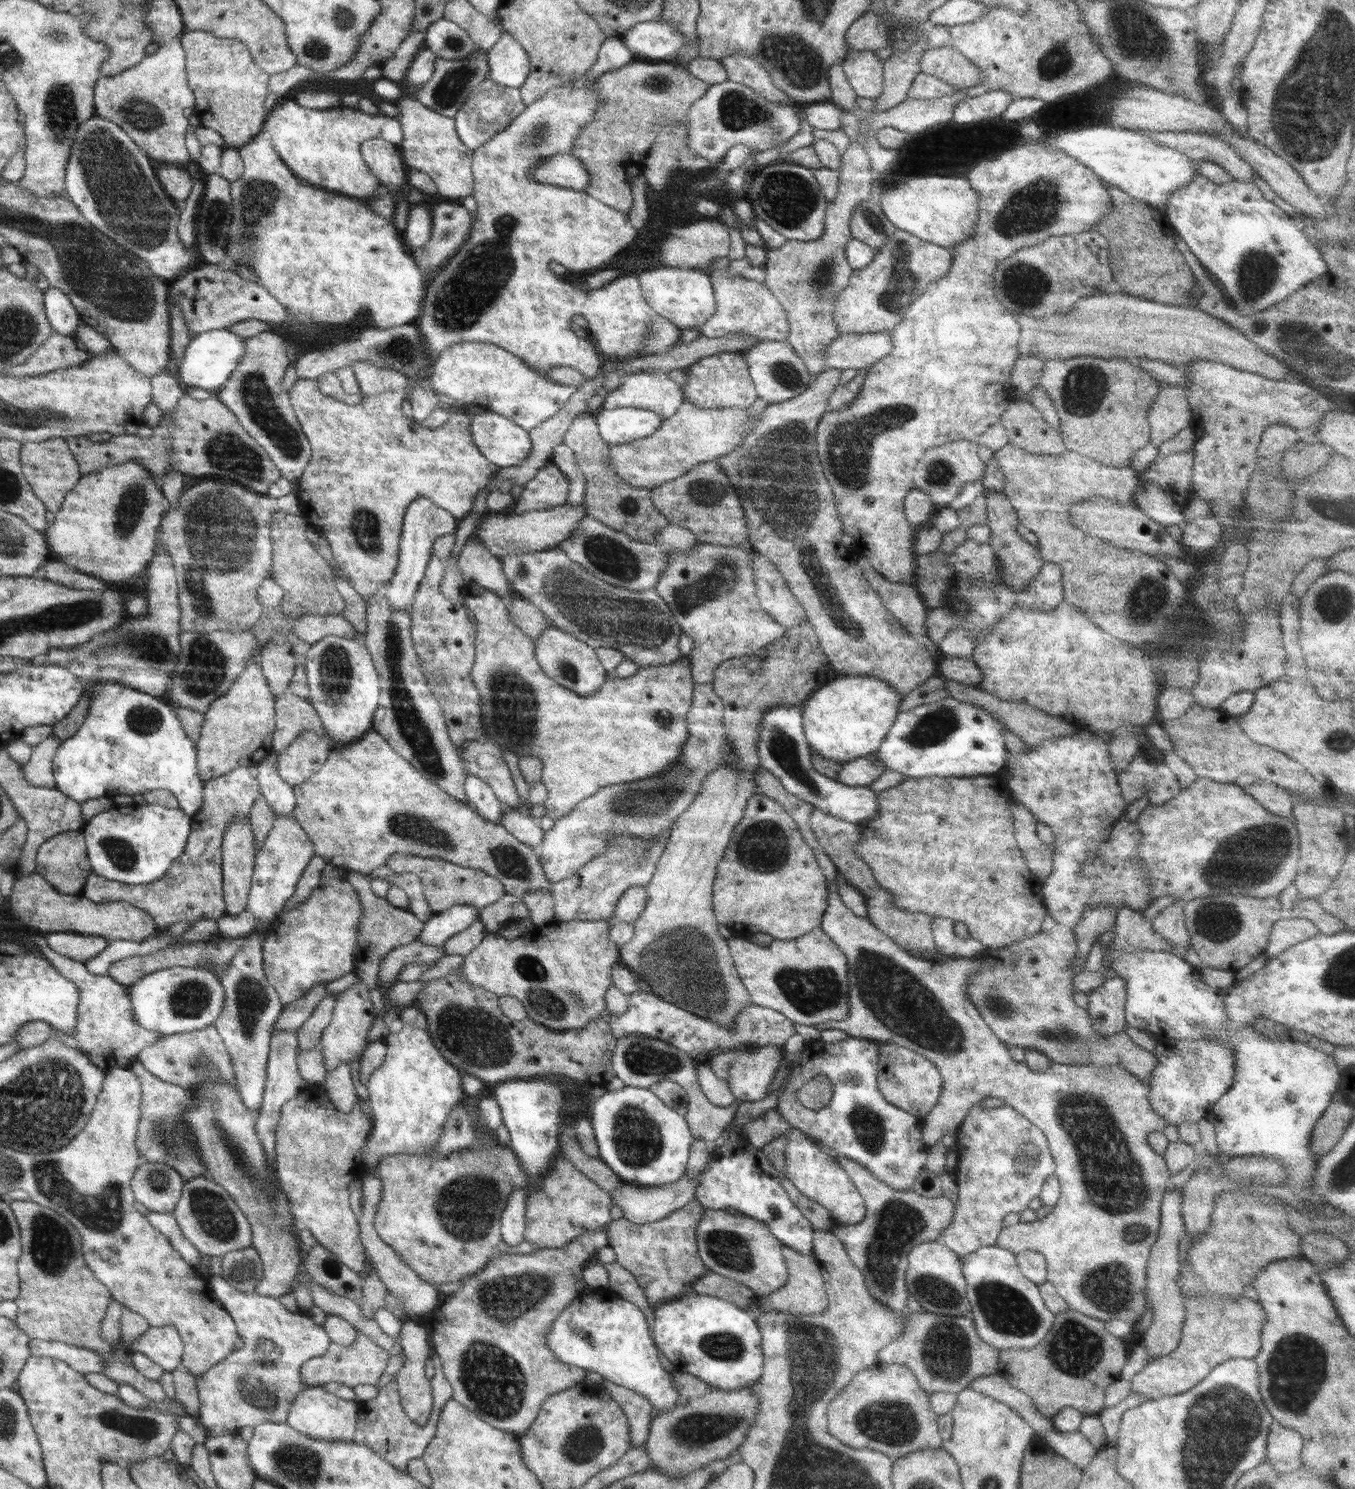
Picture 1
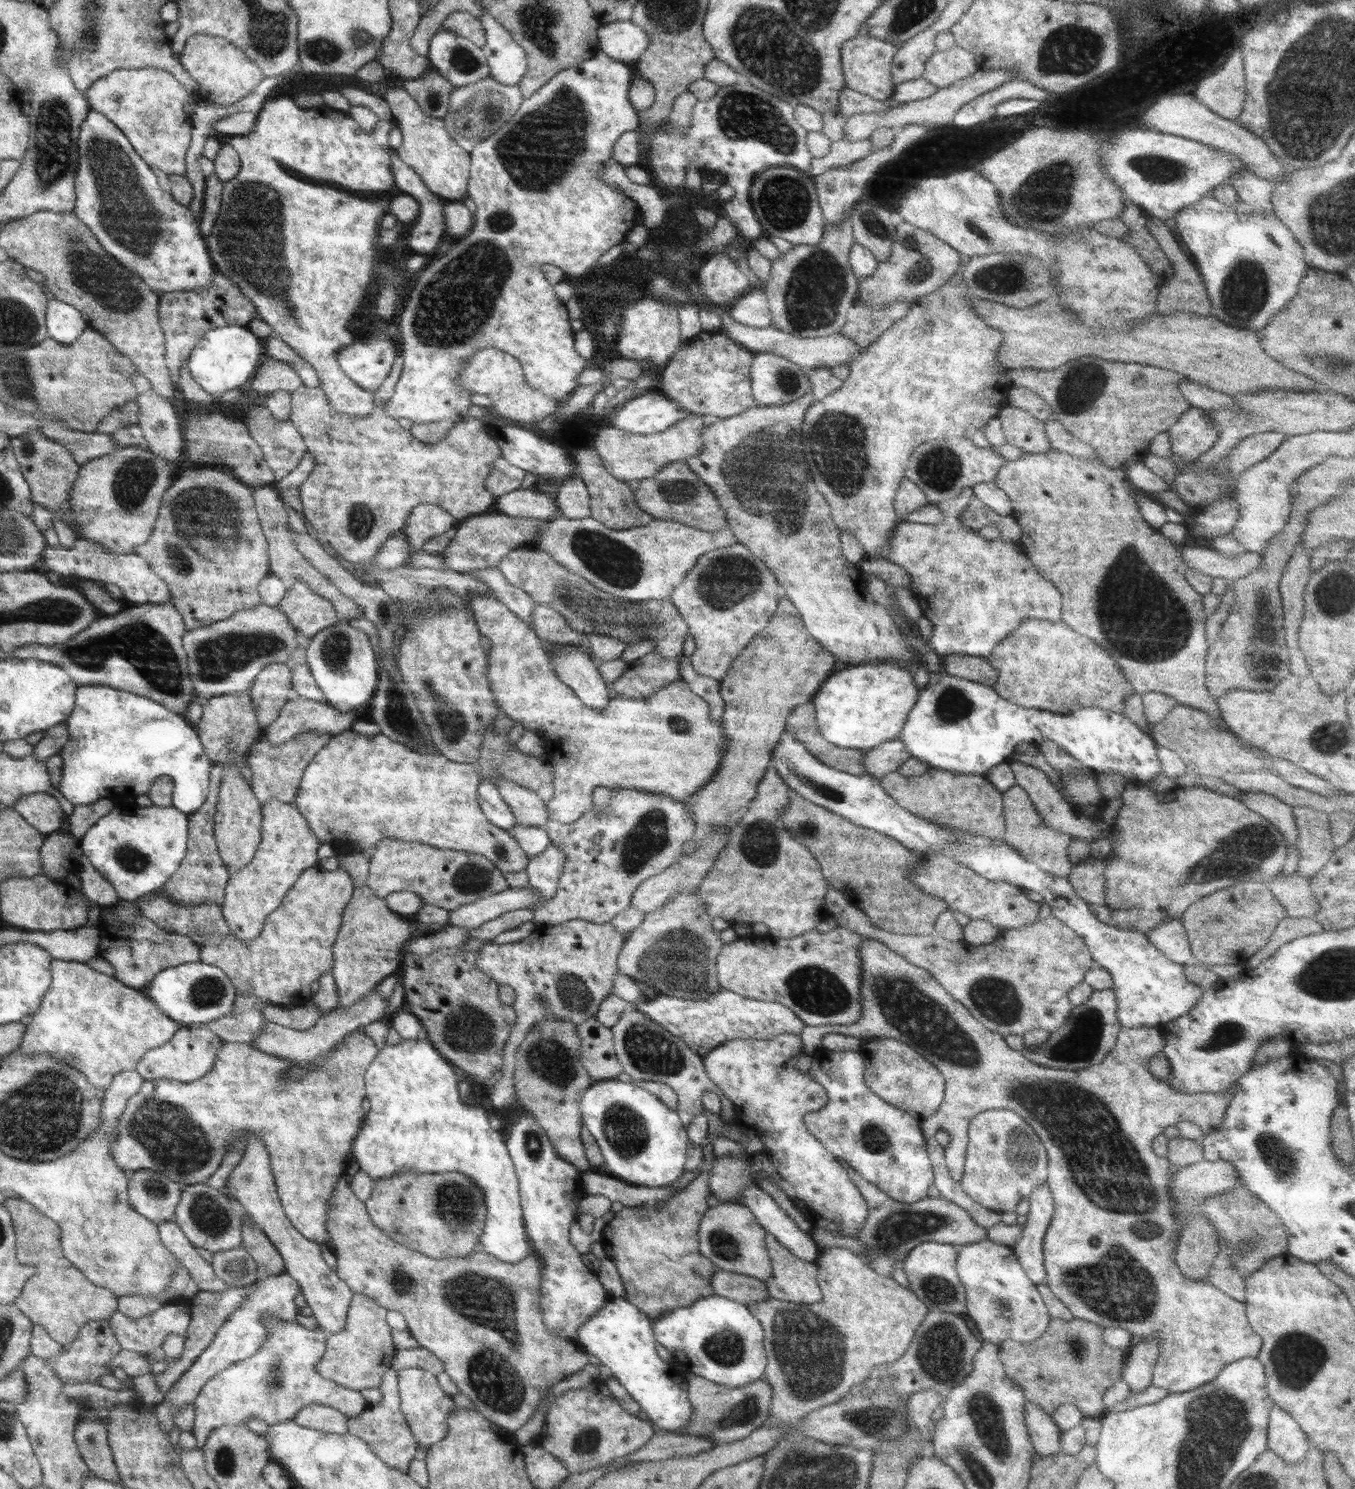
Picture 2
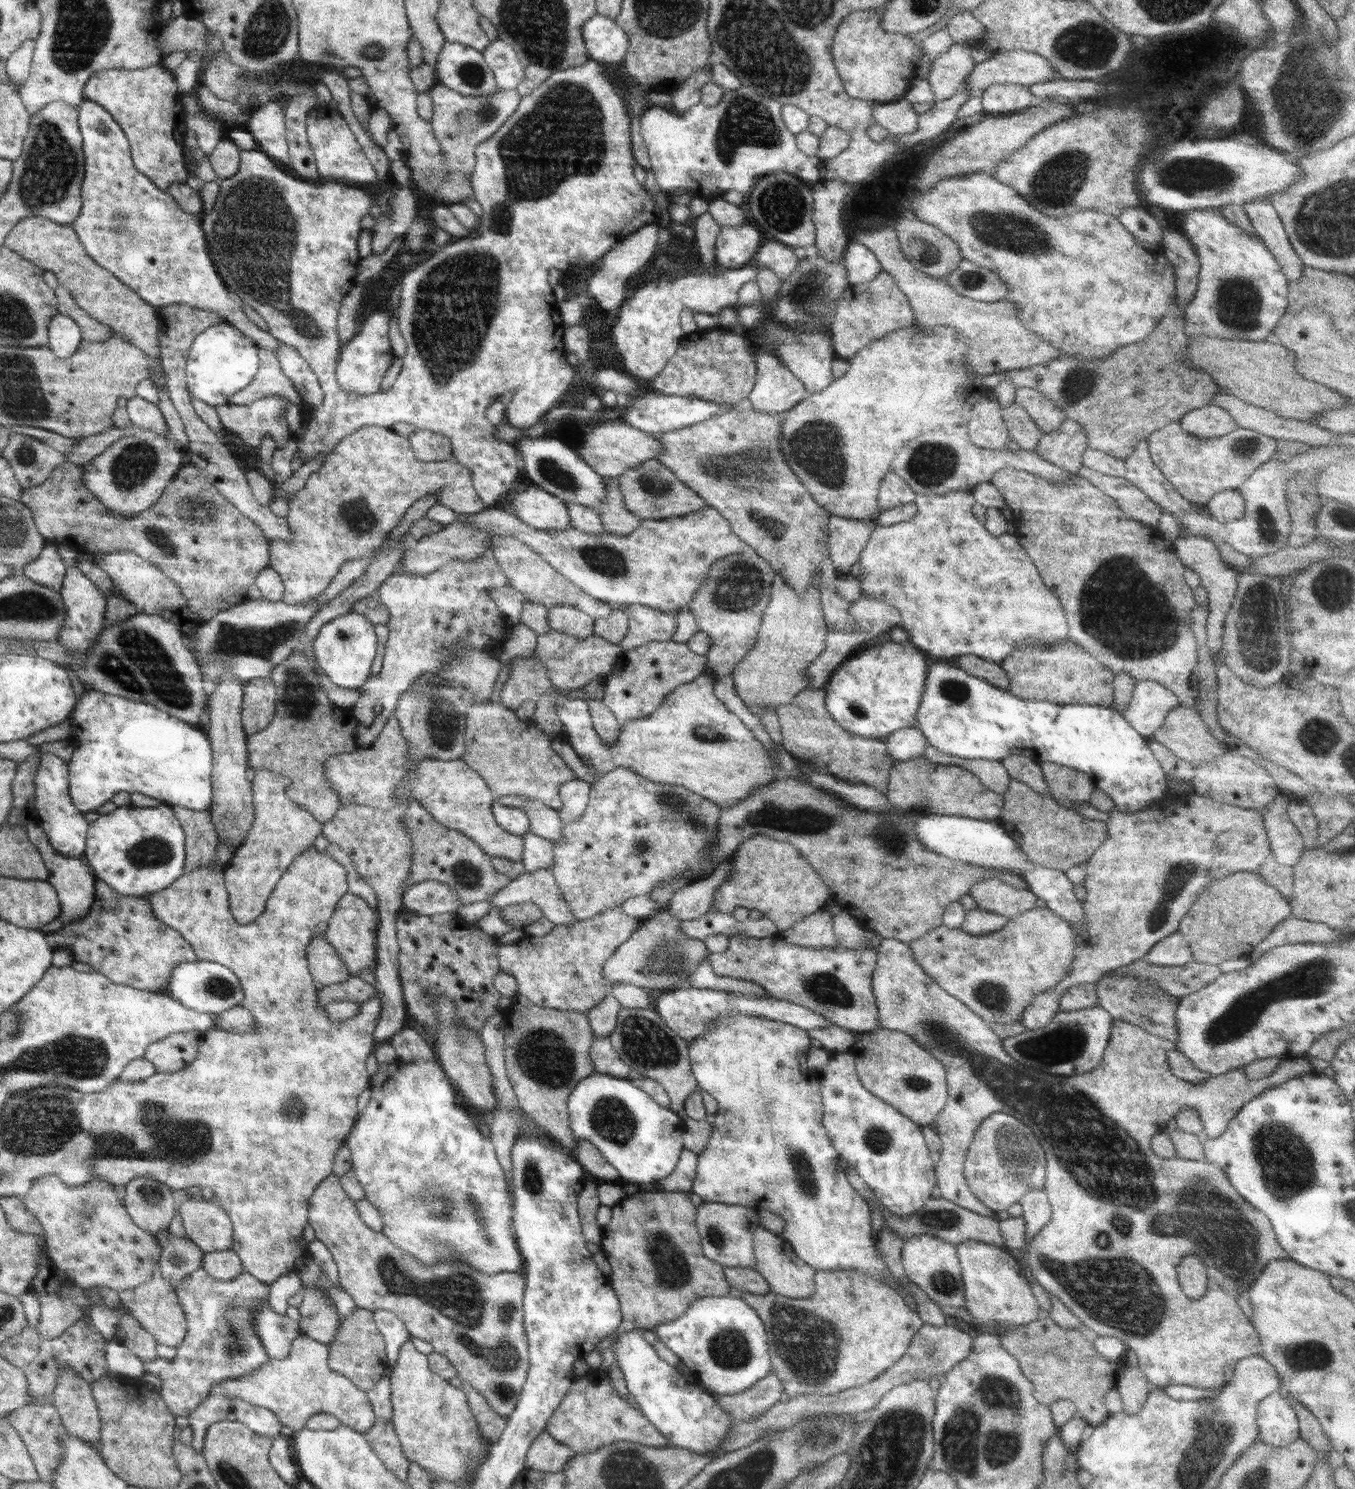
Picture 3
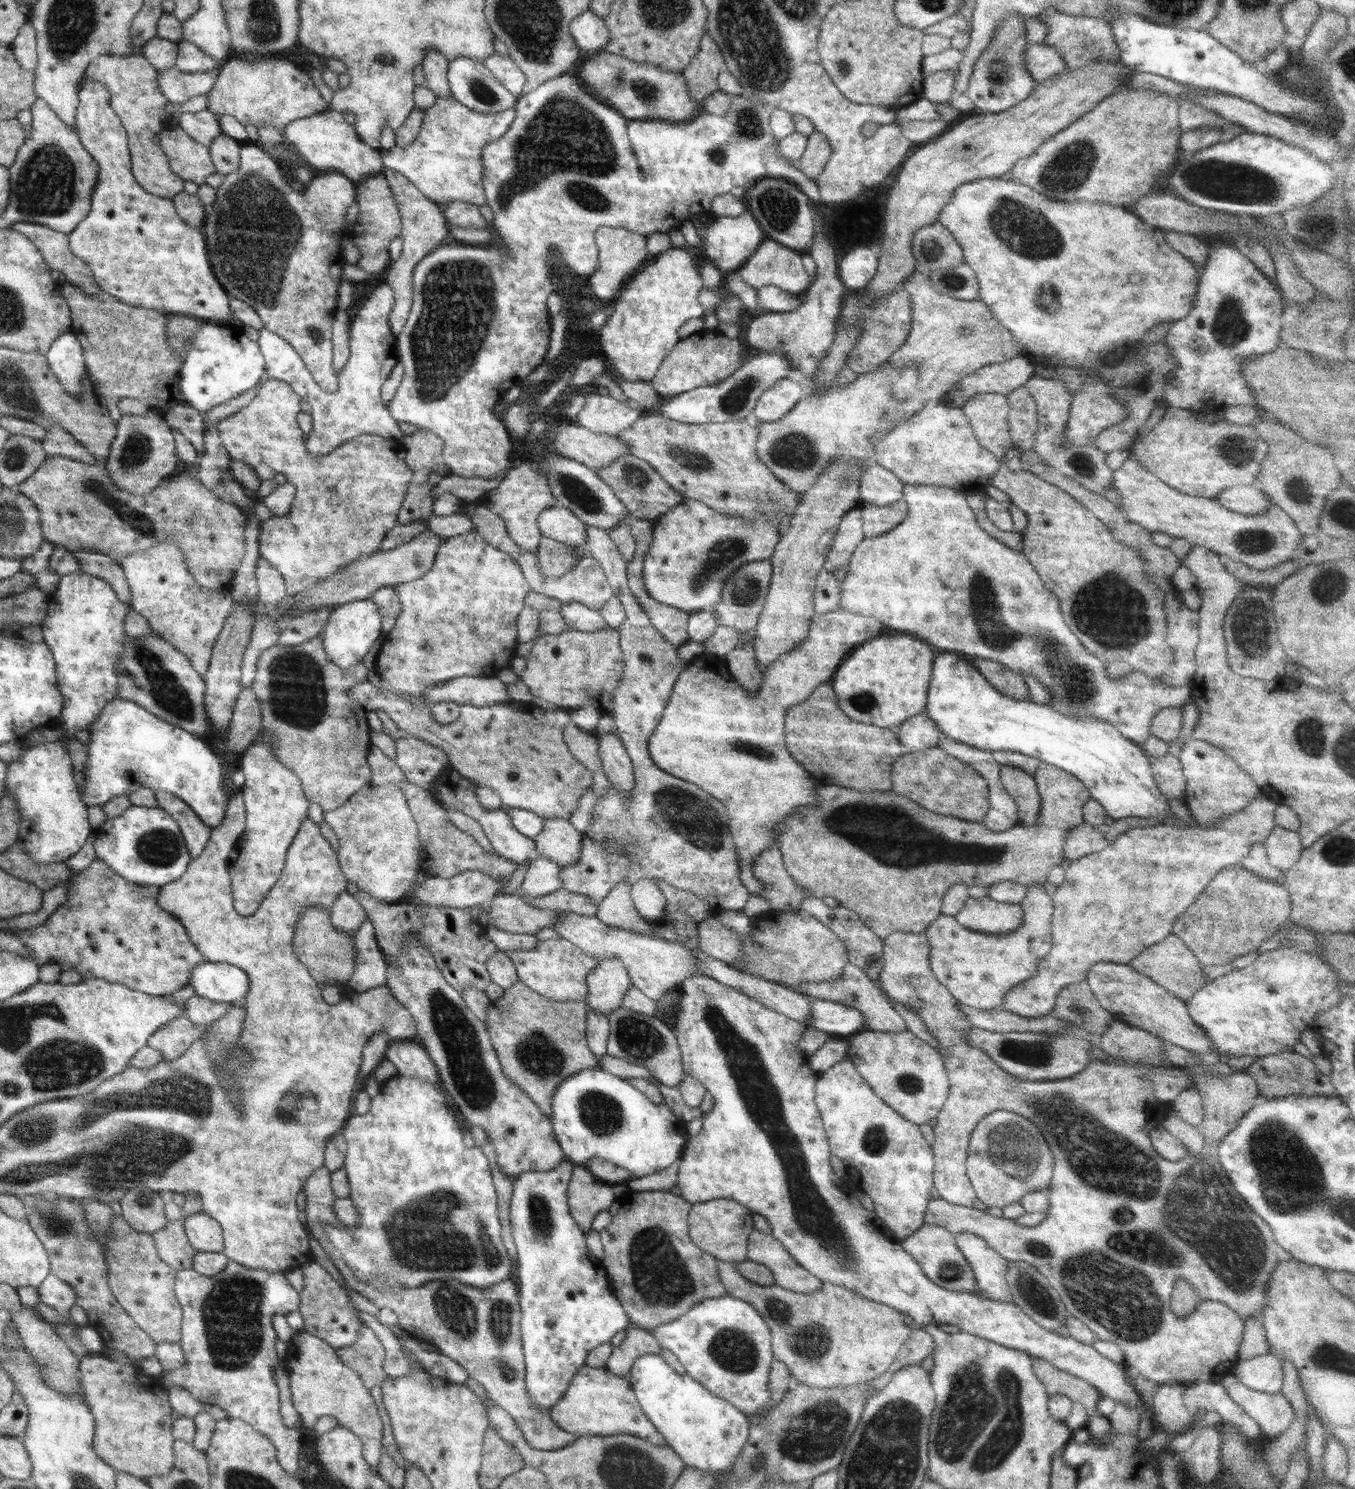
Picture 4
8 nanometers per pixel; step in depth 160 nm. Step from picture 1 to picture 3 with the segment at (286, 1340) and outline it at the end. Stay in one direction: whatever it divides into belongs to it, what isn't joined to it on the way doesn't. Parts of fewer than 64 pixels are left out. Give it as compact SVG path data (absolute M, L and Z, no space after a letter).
M301 1333L293 1340L293 1345L288 1356L283 1359L273 1357L251 1373L214 1385L207 1394L207 1398L201 1400L200 1404L188 1416L189 1427L193 1430L193 1441L191 1445L197 1451L203 1449L208 1427L215 1422L226 1419L233 1412L231 1398L241 1398L254 1406L261 1406L262 1408L271 1410L284 1426L289 1426L293 1431L304 1429L306 1421L312 1414L326 1413L335 1416L342 1425L364 1434L376 1420L373 1406L367 1397L367 1391L360 1390L349 1378L334 1372L328 1366L328 1357L329 1350L327 1345Z

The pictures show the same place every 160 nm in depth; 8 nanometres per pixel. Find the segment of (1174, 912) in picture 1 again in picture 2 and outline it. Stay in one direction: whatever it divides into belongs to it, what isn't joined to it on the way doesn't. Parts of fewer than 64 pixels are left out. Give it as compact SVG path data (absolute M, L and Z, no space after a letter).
M1170 919L1145 934L1150 942L1172 962L1192 963L1196 958L1191 951L1186 929L1179 919Z

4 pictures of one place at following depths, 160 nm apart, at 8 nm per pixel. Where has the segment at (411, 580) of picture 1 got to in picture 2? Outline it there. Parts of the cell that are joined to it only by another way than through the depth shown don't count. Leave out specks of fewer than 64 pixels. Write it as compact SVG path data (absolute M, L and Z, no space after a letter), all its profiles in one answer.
M424 503L412 508L405 523L405 535L409 542L410 556L412 556L420 553L424 544L433 536L444 534L456 526L457 521L436 503Z

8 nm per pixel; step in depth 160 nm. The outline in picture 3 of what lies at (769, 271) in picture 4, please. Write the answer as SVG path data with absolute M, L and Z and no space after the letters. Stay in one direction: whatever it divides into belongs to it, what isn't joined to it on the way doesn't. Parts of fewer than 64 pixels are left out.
M766 238L758 247L751 265L766 267L778 275L781 280L787 279L795 271L799 259L787 244Z

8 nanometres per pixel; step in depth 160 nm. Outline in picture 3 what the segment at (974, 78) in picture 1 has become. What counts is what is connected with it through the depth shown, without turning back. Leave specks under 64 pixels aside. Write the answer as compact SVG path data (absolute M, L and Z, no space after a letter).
M953 43L946 52L935 55L927 76L935 101L946 101L957 94L975 65L969 45Z

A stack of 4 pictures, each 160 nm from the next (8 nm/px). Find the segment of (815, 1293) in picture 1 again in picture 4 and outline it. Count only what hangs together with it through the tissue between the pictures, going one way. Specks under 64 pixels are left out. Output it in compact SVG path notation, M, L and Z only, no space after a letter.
M752 1230L747 1244L747 1260L767 1266L778 1286L808 1294L824 1286L809 1270L800 1266L774 1235Z

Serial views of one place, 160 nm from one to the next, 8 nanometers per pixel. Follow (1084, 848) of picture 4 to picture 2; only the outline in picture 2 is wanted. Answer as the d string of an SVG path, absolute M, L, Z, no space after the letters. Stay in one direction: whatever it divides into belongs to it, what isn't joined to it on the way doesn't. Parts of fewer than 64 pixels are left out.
M1018 785L1003 792L1003 817L1005 818L1005 840L1021 855L1050 874L1067 877L1073 867L1068 860L1066 849L1070 841L1076 838L1058 833L1043 824L1041 816L1034 808L1028 793Z

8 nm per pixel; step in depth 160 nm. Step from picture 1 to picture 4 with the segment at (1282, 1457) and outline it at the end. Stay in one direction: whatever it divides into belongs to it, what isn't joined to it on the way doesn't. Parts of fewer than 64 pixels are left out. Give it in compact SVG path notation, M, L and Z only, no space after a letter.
M1234 1374L1222 1378L1220 1383L1228 1396L1258 1423L1261 1434L1266 1438L1280 1436L1296 1417L1292 1405L1281 1393L1268 1394L1252 1390L1244 1386Z

